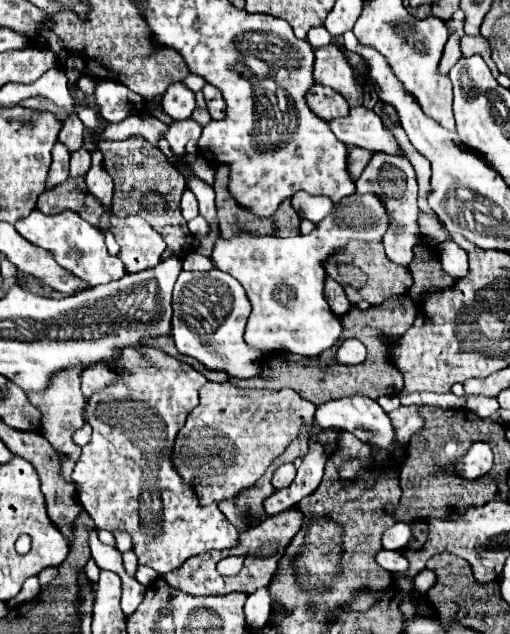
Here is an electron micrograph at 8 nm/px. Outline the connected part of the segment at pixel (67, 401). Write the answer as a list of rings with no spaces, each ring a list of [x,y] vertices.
[[[69,368],[67,372],[59,372],[55,380],[51,380],[51,388],[47,392],[35,392],[35,396],[29,396],[29,400],[41,410],[43,420],[41,420],[41,434],[51,442],[51,446],[59,452],[61,464],[63,464],[63,476],[71,482],[71,470],[81,454],[81,448],[71,442],[71,436],[77,428],[85,424],[83,418],[83,408],[85,408],[85,396],[81,394],[81,382],[79,382],[81,368]]]

